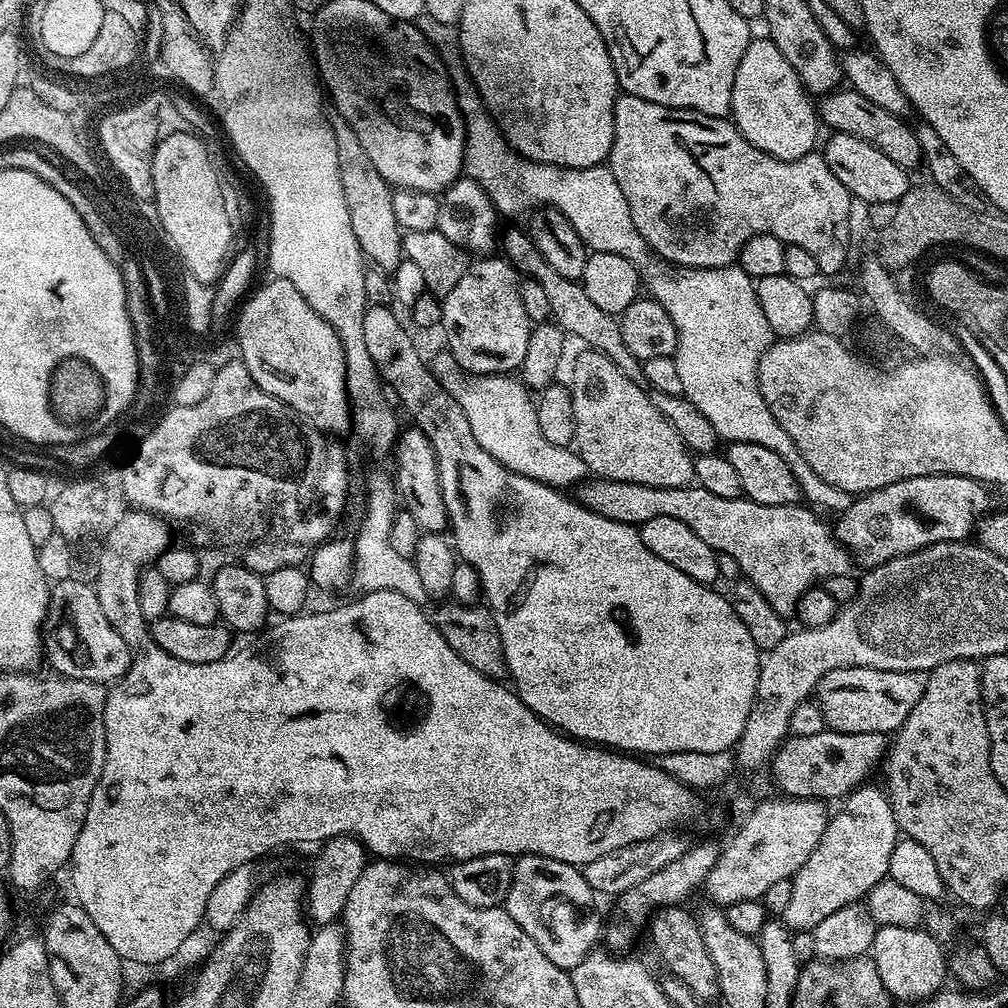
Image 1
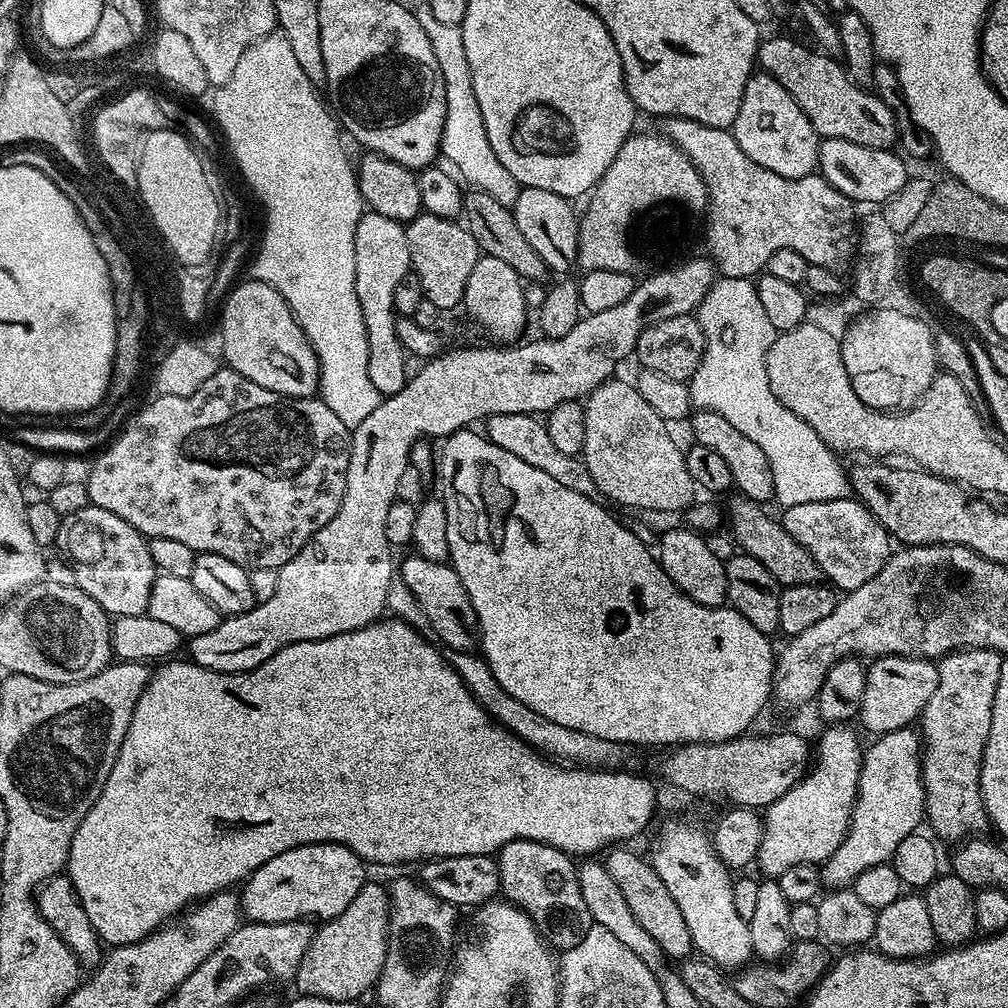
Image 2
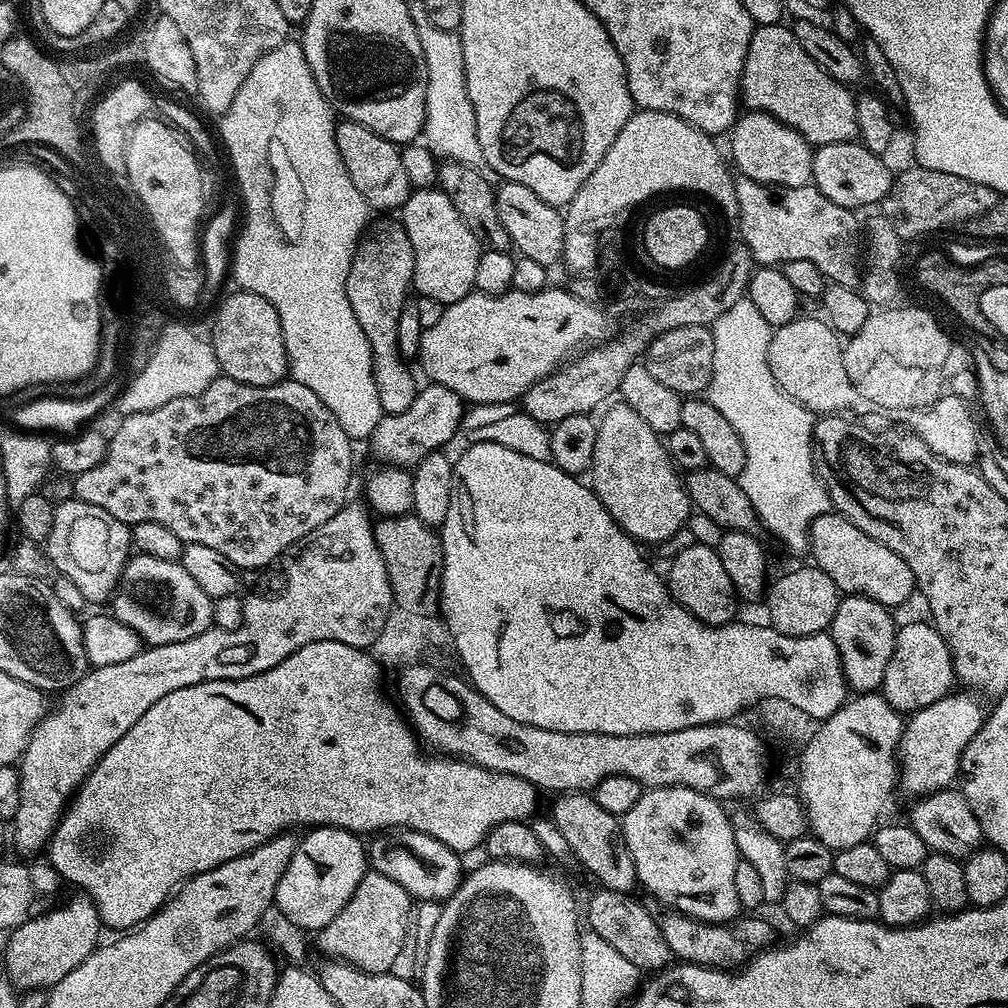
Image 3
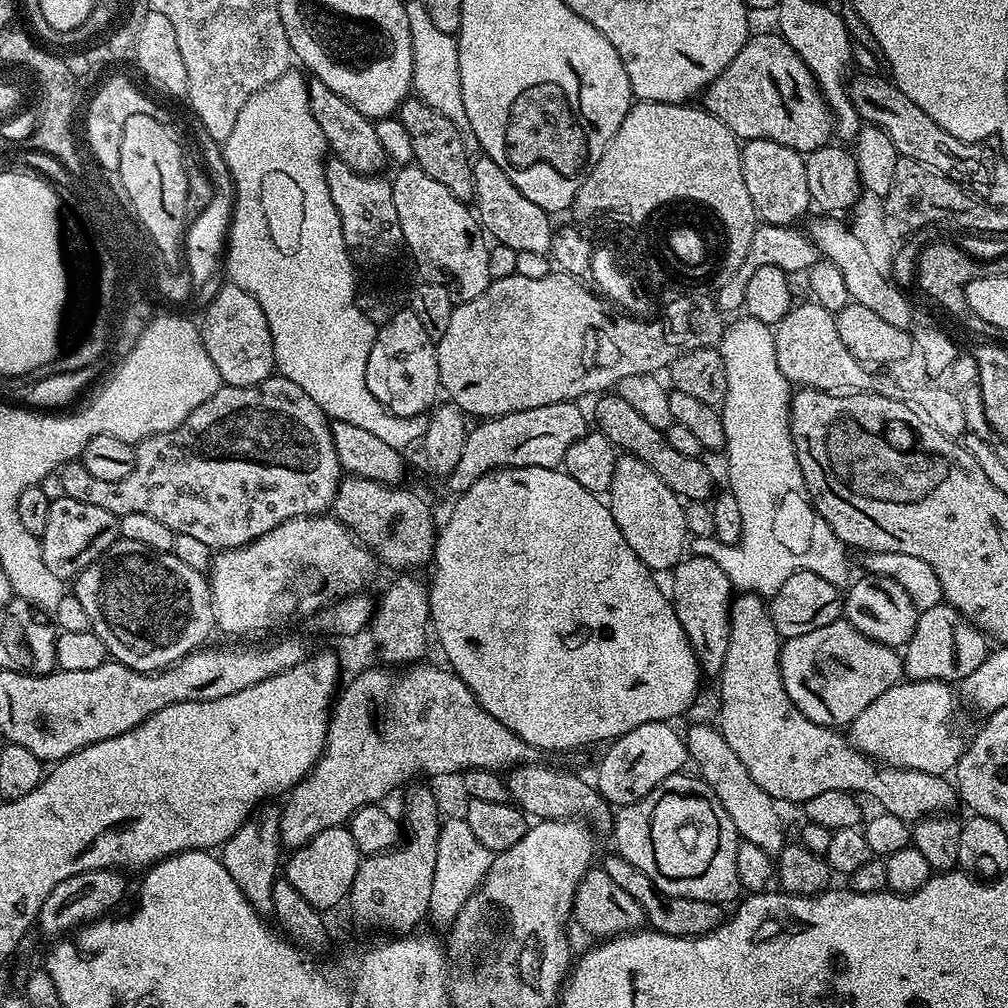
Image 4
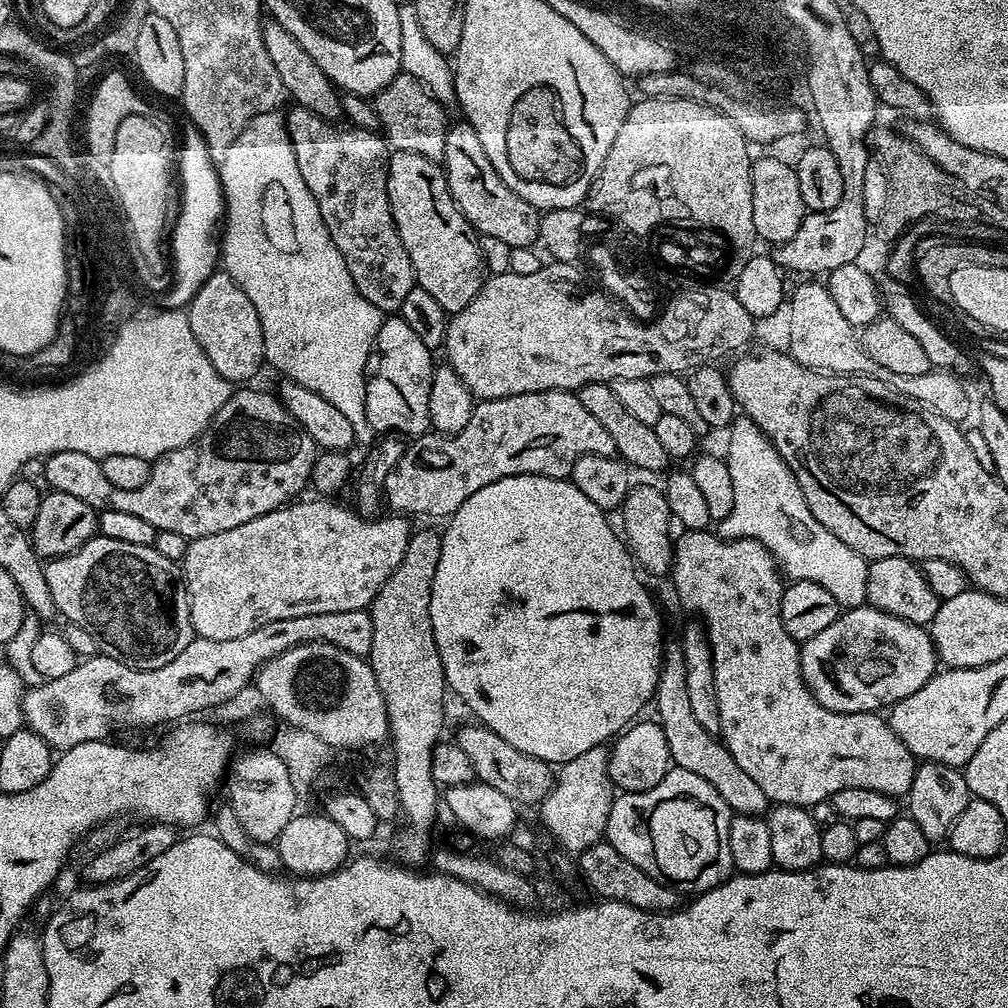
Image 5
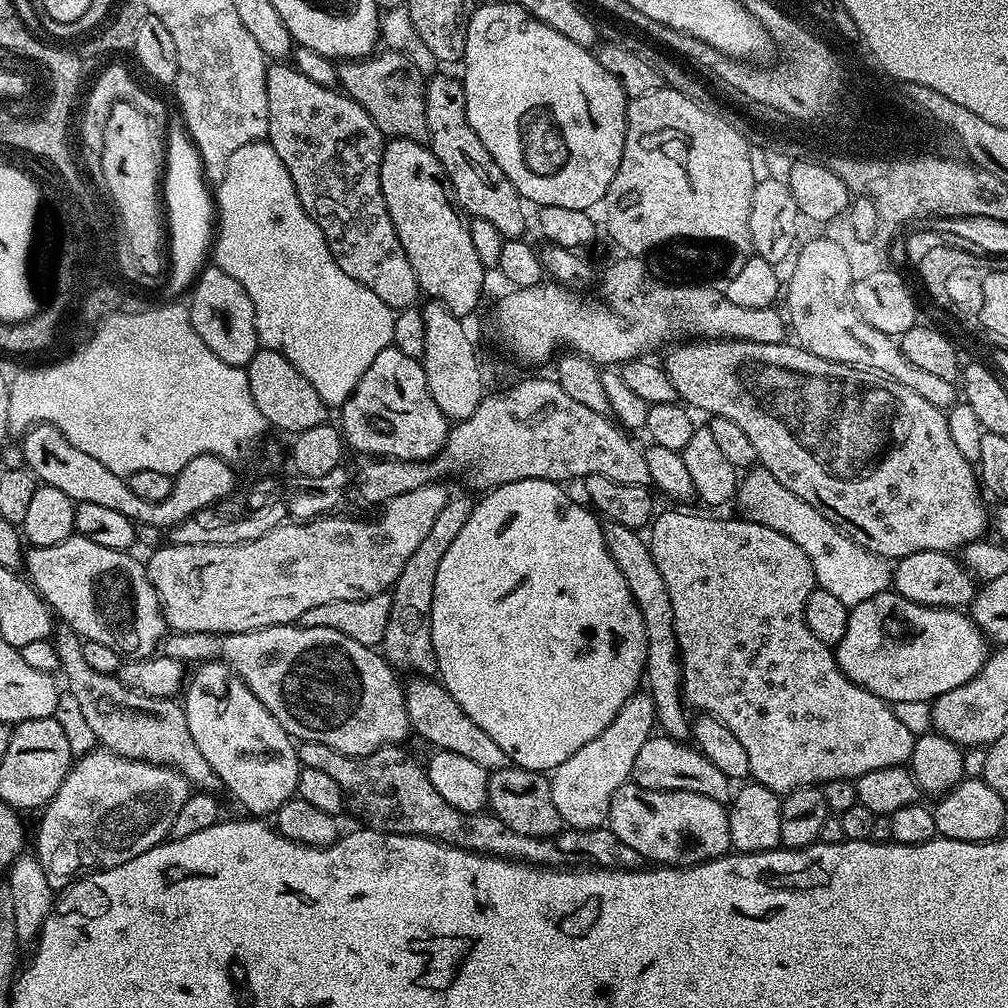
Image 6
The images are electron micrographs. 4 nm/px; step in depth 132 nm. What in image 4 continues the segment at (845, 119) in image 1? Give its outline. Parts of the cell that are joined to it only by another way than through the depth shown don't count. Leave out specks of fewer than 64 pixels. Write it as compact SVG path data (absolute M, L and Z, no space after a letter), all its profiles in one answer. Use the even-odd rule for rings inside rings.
M779 31L760 32L749 35L748 40L734 54L734 62L718 74L718 78L704 89L702 93L702 107L704 111L717 116L724 125L736 135L737 141L747 142L750 140L773 140L782 146L790 146L795 152L807 154L825 147L828 139L834 136L834 121L832 111L821 94L820 88L816 85L816 79L811 70L802 62L802 58L786 42Z

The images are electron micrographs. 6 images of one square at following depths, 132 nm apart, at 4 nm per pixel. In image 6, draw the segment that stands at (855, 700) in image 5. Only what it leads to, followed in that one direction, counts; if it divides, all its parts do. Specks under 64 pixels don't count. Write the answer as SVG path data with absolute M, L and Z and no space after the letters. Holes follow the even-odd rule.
M889 590L874 594L874 598L866 598L866 602L858 602L858 606L850 609L846 634L842 634L842 642L834 645L834 651L842 674L846 674L850 682L894 705L898 702L931 702L946 694L946 690L954 690L954 686L970 682L970 678L974 678L988 660L990 644L967 611L928 608L925 604L910 602L910 598L902 598L895 590Z

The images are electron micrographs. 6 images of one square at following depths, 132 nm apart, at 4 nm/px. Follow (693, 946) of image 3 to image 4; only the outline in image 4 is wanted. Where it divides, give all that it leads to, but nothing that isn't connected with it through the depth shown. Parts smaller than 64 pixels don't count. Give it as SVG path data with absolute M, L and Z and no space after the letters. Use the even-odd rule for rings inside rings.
M618 854L611 855L602 861L604 871L606 874L610 874L610 877L614 878L614 881L618 882L618 885L622 886L635 902L640 904L644 911L645 921L655 931L667 936L705 936L707 932L712 932L717 926L724 923L726 912L721 905L706 902L702 898L667 896L654 887L650 878L646 878L646 874L642 874L642 870L638 870L638 866L634 866L634 862L622 858Z

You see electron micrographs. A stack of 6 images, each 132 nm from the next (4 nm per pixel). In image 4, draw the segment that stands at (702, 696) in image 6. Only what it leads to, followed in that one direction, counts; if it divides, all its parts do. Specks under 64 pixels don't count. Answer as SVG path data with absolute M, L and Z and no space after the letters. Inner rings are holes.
M740 592L732 601L732 617L730 618L730 642L726 646L726 662L722 666L718 677L720 683L720 721L718 727L720 733L726 738L726 743L730 745L730 750L734 750L734 754L738 754L738 759L742 761L742 766L746 766L746 770L750 770L750 778L754 778L754 782L758 782L758 786L762 786L762 790L766 790L766 794L770 794L773 800L783 802L789 800L797 806L803 805L810 798L814 798L814 794L826 794L826 790L842 790L843 792L851 792L853 794L861 794L865 792L872 800L880 803L879 807L883 811L894 814L898 818L915 822L922 820L926 816L933 814L948 814L953 811L952 807L958 804L958 793L951 779L935 776L934 774L926 774L917 768L890 768L868 756L864 752L852 745L851 739L843 731L827 728L818 722L810 722L810 718L806 718L806 714L802 714L798 710L798 706L794 706L794 702L790 702L790 698L784 689L784 683L780 677L780 645L782 637L777 632L774 622L772 621L771 611L766 607L765 597L757 596L754 592Z

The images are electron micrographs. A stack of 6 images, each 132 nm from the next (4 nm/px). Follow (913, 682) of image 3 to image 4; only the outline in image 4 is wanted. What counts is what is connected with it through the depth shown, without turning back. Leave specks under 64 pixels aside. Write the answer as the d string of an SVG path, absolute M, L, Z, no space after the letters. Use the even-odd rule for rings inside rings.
M946 602L930 606L930 610L920 612L914 634L902 649L904 674L909 680L959 682L974 674L978 666L982 666L989 651L989 637L972 625L956 608L951 608Z

